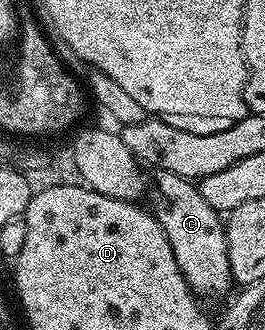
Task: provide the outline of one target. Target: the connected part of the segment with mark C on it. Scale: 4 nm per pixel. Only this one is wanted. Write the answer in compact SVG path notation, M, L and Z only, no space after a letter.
M154 169L152 175L154 175L154 181L152 177L148 205L155 219L161 223L168 235L168 243L172 247L172 253L176 255L176 263L180 267L188 287L202 299L224 296L230 288L235 288L236 282L228 259L228 239L223 218L215 209L208 207L208 199L204 199L201 188L191 178L172 175L172 171L163 169Z

